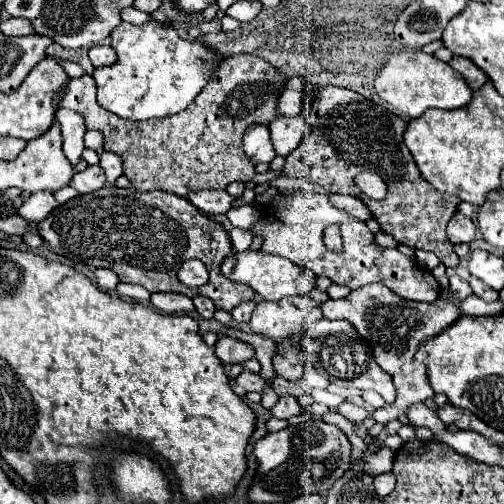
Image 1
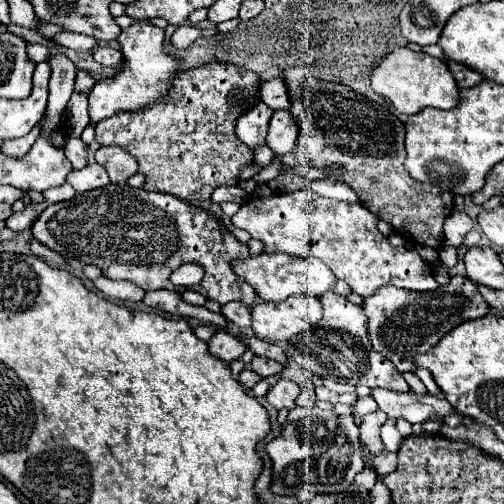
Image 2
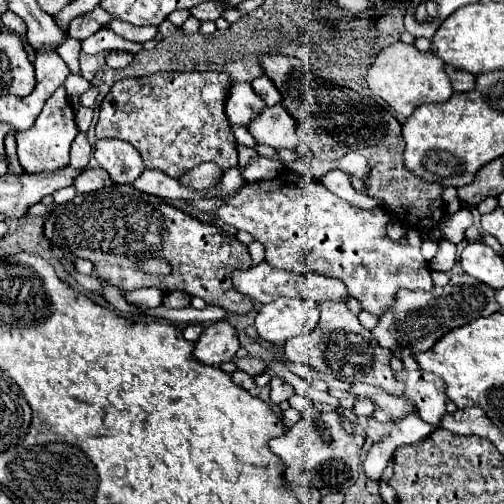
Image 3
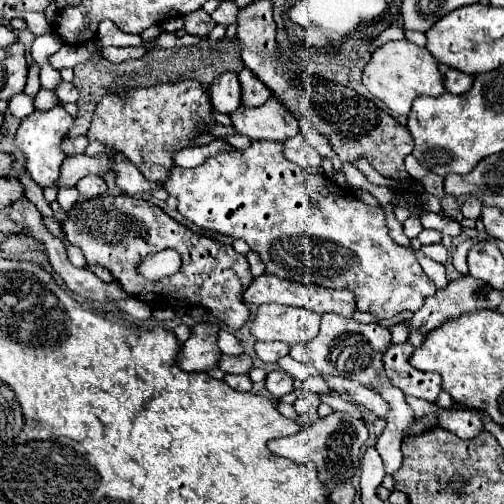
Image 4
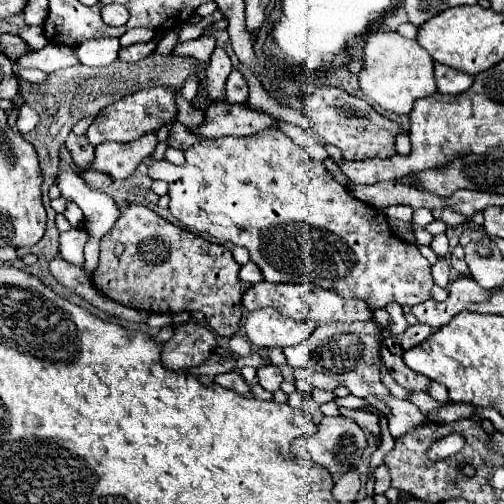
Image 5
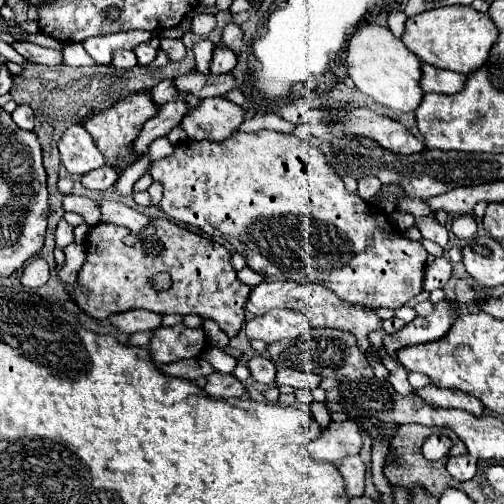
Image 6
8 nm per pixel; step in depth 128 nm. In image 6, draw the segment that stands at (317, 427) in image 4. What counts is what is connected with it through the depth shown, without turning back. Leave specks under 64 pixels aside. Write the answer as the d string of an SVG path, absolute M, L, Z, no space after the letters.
M346 420L342 424L332 422L320 438L310 442L310 454L316 460L328 460L340 464L342 458L358 454L362 448L362 436L356 422Z

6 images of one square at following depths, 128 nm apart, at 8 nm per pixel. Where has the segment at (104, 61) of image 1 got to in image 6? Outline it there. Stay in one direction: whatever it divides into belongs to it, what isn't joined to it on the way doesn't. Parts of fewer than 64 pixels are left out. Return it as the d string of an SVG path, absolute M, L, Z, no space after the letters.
M154 36L152 40L136 46L136 48L134 48L134 54L136 54L136 58L138 58L138 64L140 64L140 66L150 64L150 62L156 58L158 48L160 48L160 38L156 38L156 36Z

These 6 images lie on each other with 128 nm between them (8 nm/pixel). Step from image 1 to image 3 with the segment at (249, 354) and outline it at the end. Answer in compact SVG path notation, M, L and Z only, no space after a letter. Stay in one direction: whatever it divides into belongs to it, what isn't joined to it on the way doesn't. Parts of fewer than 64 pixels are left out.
M218 320L202 330L192 356L202 364L220 366L222 362L230 362L238 348L240 342L236 338L234 326L230 326L230 322L226 320Z

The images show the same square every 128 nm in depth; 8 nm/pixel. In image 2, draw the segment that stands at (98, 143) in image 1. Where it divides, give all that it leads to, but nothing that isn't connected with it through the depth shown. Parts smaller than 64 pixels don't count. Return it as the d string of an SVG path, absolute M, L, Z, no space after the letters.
M134 22L132 26L124 28L118 38L124 54L124 70L110 80L100 80L94 84L88 96L88 112L92 124L122 112L122 110L140 110L148 108L148 102L154 104L156 100L164 100L164 96L172 90L172 78L178 74L176 58L168 56L164 50L164 32L162 28L148 24L148 22Z

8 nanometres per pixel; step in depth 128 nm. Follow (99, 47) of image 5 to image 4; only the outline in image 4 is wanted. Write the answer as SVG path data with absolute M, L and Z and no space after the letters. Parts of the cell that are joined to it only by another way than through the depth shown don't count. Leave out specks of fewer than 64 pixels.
M64 44L48 60L56 70L60 70L60 68L74 68L76 64L84 64L84 62L92 62L92 60L100 60L100 58L102 58L100 48L90 50L86 44L84 46L68 46L68 44Z

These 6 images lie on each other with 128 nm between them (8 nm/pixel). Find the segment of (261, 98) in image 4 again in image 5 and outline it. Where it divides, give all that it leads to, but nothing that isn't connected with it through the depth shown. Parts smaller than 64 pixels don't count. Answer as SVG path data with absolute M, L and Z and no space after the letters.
M238 70L230 72L224 90L226 90L226 102L228 104L244 104L248 100L248 84Z

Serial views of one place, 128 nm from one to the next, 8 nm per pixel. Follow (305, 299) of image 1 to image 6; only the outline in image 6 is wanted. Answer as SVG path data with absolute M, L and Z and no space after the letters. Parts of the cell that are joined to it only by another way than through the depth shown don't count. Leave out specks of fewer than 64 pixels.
M272 310L264 316L254 316L246 322L246 334L248 338L264 340L266 344L272 344L276 340L284 338L300 338L310 330L310 324L306 316L298 310Z

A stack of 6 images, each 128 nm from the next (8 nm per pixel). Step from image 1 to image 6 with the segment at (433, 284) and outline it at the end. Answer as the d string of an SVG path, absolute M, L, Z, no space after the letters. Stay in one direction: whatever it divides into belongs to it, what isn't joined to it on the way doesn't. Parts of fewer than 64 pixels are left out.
M258 130L258 132L236 132L236 136L230 136L222 142L212 142L212 140L184 140L180 144L174 146L174 152L158 162L154 162L150 166L150 174L156 182L162 184L164 188L164 196L160 200L160 210L178 222L190 224L200 228L202 232L210 234L210 236L222 236L230 242L230 246L234 248L234 252L238 254L246 254L246 262L248 268L252 268L254 272L262 274L264 280L268 282L276 282L276 280L294 280L294 282L316 282L322 284L326 288L330 288L338 298L352 302L352 304L362 304L366 308L402 308L408 300L412 300L414 296L418 296L422 292L422 280L424 280L424 266L426 266L426 248L420 242L412 242L408 240L394 224L392 220L374 204L364 202L360 196L350 194L344 188L344 182L340 176L336 176L336 172L330 168L330 164L326 162L326 158L312 148L310 144L306 144L304 140L292 136L292 134L282 134L282 132L274 132L274 130Z

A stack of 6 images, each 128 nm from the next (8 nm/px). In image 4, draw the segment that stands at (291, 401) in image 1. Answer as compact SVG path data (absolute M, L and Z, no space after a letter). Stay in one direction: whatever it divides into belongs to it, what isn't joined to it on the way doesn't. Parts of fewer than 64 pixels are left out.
M276 370L276 372L268 372L266 376L266 388L276 396L276 398L282 398L284 394L292 392L292 378L282 372L282 370Z

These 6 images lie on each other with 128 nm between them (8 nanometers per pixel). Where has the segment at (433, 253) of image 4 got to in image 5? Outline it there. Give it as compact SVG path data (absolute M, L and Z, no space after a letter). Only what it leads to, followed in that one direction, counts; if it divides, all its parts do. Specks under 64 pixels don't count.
M438 234L438 236L434 236L430 248L432 248L438 256L446 256L446 254L448 254L448 238L446 238L446 234Z

